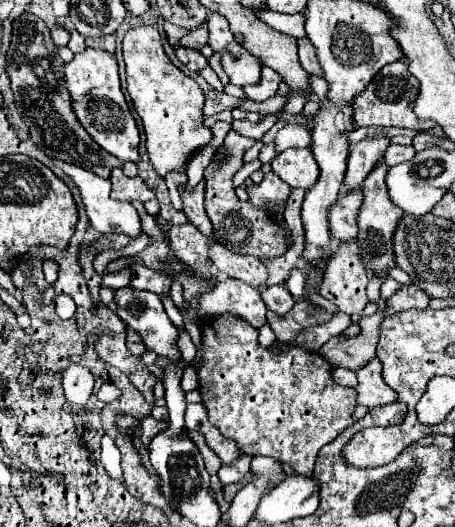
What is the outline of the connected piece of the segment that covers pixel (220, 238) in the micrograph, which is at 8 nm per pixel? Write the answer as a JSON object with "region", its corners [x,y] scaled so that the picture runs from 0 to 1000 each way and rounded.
{"region":[[[505,249],[492,264],[492,275],[505,287],[505,298],[492,313],[457,313],[448,324],[448,343],[453,343],[453,408],[462,412],[466,427],[470,427],[470,454],[492,465],[497,472],[527,480],[527,484],[558,484],[567,491],[598,491],[598,488],[615,488],[629,472],[633,472],[633,454],[629,454],[629,438],[589,416],[589,408],[563,393],[554,393],[549,385],[532,385],[519,370],[514,370],[514,351],[510,351],[510,336],[519,332],[523,321],[532,321],[536,306],[536,290],[563,271],[563,264],[536,260],[519,249]]]}

